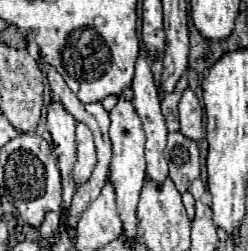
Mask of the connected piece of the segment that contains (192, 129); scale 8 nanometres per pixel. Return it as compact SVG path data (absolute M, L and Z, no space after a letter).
M190 87L182 95L178 111L180 111L180 131L190 139L200 141L204 137L202 107L200 107L200 101L198 101L196 93Z

